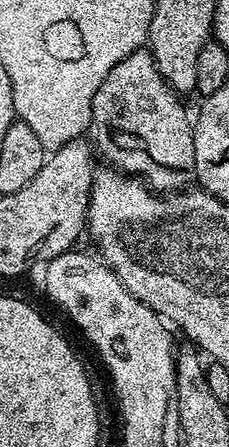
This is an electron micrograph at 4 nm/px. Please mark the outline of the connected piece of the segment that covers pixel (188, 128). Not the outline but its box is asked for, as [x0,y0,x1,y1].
[91,52,196,191]

